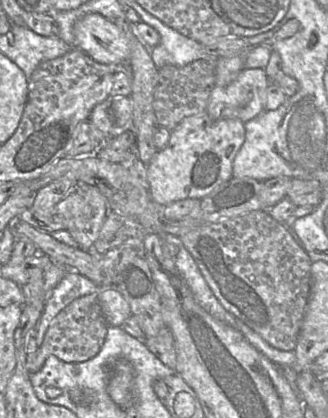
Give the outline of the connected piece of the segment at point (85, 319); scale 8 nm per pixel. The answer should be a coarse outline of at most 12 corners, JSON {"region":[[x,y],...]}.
{"region":[[96,293],[51,321],[26,369],[93,358],[108,327]]}

